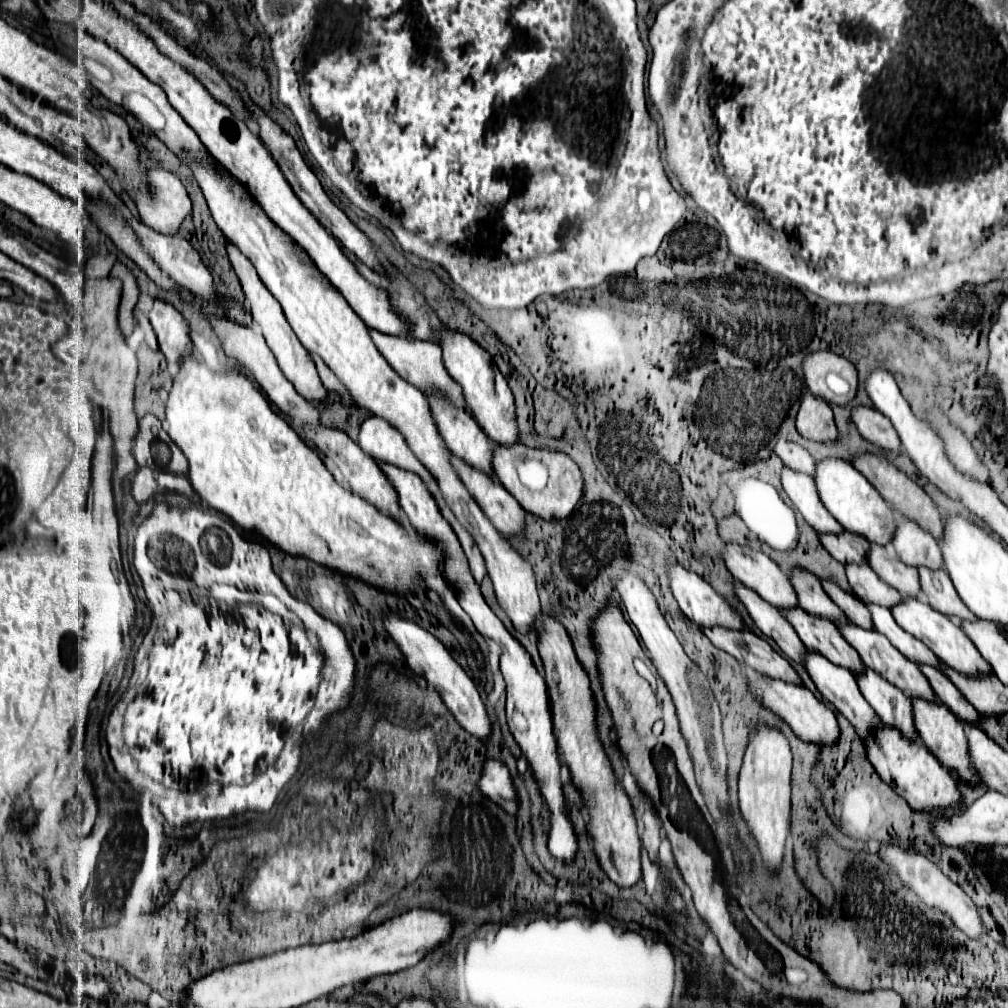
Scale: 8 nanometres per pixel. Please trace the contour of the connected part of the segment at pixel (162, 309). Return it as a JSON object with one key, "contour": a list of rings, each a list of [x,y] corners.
{"contour":[[[153,299],[153,307],[149,309],[147,317],[167,361],[179,363],[181,353],[189,349],[189,327],[181,313],[175,307],[169,307],[165,301]]]}

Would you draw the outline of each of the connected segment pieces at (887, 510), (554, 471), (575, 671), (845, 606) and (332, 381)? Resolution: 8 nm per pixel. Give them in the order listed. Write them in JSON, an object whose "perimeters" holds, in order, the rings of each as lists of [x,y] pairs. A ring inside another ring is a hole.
{"perimeters":[[[[827,457],[817,461],[813,479],[821,503],[845,529],[867,537],[867,541],[875,541],[881,545],[887,545],[891,541],[891,535],[895,531],[895,519],[891,507],[849,461],[841,457]]],[[[521,443],[495,445],[493,447],[493,471],[495,477],[509,489],[509,493],[519,501],[519,505],[543,519],[565,519],[583,495],[581,471],[573,459],[565,453],[529,449]]],[[[543,617],[537,625],[539,631],[539,653],[545,665],[545,679],[549,687],[549,697],[553,705],[553,725],[559,745],[559,757],[569,767],[573,783],[583,791],[589,815],[591,815],[591,839],[593,849],[603,865],[607,877],[623,887],[635,887],[641,877],[641,841],[637,835],[637,819],[633,815],[631,801],[613,777],[613,769],[601,749],[601,743],[595,733],[595,701],[589,689],[587,673],[581,669],[571,639],[563,625],[551,617]]],[[[821,579],[821,585],[823,585],[825,593],[839,605],[839,609],[845,613],[845,617],[849,621],[853,621],[855,625],[861,625],[863,629],[873,629],[869,611],[867,611],[867,607],[861,603],[861,599],[857,595],[843,591],[837,583],[833,583],[829,579]]],[[[313,355],[313,359],[315,359],[315,365],[317,365],[317,371],[319,371],[319,377],[321,377],[321,381],[323,381],[323,385],[325,385],[325,389],[333,389],[333,391],[337,391],[341,397],[343,397],[343,403],[353,403],[351,401],[351,395],[345,391],[345,387],[339,383],[339,379],[329,371],[329,367],[317,357],[317,355]]]]}

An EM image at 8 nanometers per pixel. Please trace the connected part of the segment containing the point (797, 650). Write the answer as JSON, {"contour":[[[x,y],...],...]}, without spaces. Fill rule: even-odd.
{"contour":[[[731,579],[731,589],[733,589],[735,597],[739,599],[739,603],[747,609],[751,619],[755,621],[755,625],[767,637],[771,637],[789,659],[801,663],[805,645],[797,637],[795,629],[787,623],[787,619],[777,609],[773,609],[773,605],[769,605],[767,601],[761,601],[761,597],[757,597],[757,593],[753,593],[753,589],[741,585],[741,581]]]}

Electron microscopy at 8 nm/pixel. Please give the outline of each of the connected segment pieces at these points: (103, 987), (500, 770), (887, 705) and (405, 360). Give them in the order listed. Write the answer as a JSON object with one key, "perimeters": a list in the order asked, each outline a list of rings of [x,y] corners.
{"perimeters":[[[[89,977],[87,979],[87,995],[93,999],[103,999],[107,991],[107,983],[101,977]]],[[[487,759],[483,763],[477,787],[481,793],[485,793],[485,797],[505,809],[505,813],[513,815],[517,811],[517,795],[511,783],[511,775],[501,759]]],[[[865,667],[861,673],[855,673],[855,679],[859,683],[859,689],[867,703],[875,709],[875,713],[881,717],[881,721],[889,721],[893,727],[899,727],[899,731],[907,737],[913,737],[919,741],[917,731],[913,727],[913,713],[911,713],[911,701],[901,693],[895,685],[885,683],[881,675],[877,675],[873,669]]],[[[369,329],[369,337],[373,339],[373,343],[377,345],[379,353],[387,359],[387,363],[405,379],[409,381],[411,385],[419,387],[423,393],[435,389],[435,391],[441,391],[445,393],[447,397],[451,397],[451,401],[455,405],[461,405],[465,407],[465,401],[463,401],[463,393],[461,393],[461,387],[449,377],[449,373],[445,371],[445,365],[443,365],[443,359],[441,359],[441,347],[433,341],[417,341],[417,339],[407,339],[407,337],[391,337],[391,335],[385,335],[385,333],[379,333],[375,329]]]]}

